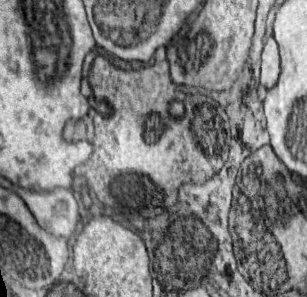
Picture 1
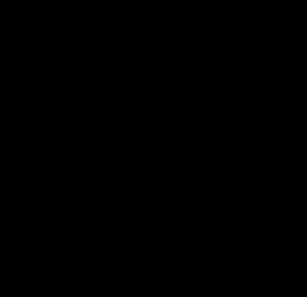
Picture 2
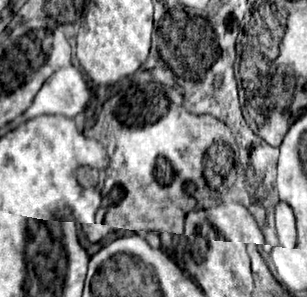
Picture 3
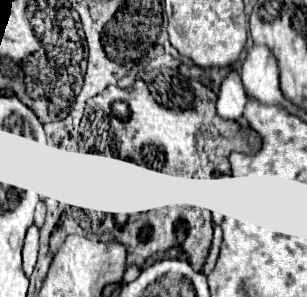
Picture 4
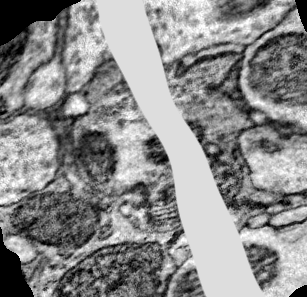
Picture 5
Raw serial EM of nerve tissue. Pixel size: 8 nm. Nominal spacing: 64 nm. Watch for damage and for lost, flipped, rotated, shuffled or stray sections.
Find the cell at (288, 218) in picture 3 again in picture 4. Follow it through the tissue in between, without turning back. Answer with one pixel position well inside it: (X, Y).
(31, 247)

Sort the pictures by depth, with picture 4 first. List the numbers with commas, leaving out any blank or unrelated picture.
4, 5, 1, 3

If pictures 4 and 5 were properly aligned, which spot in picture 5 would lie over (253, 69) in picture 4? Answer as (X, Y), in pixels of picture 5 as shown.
(43, 95)

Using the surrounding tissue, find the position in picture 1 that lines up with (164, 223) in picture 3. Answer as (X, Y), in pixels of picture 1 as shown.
(150, 75)

